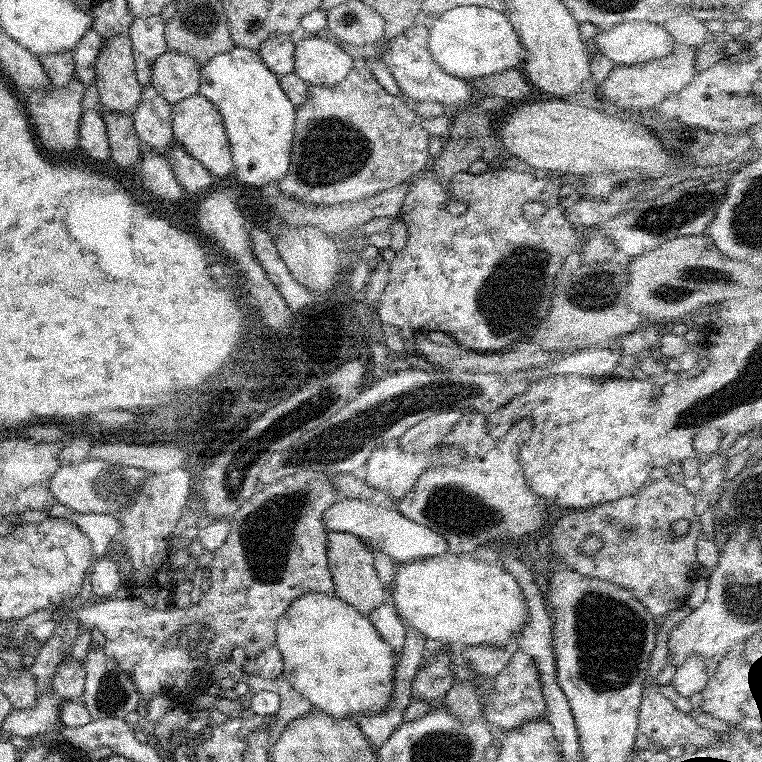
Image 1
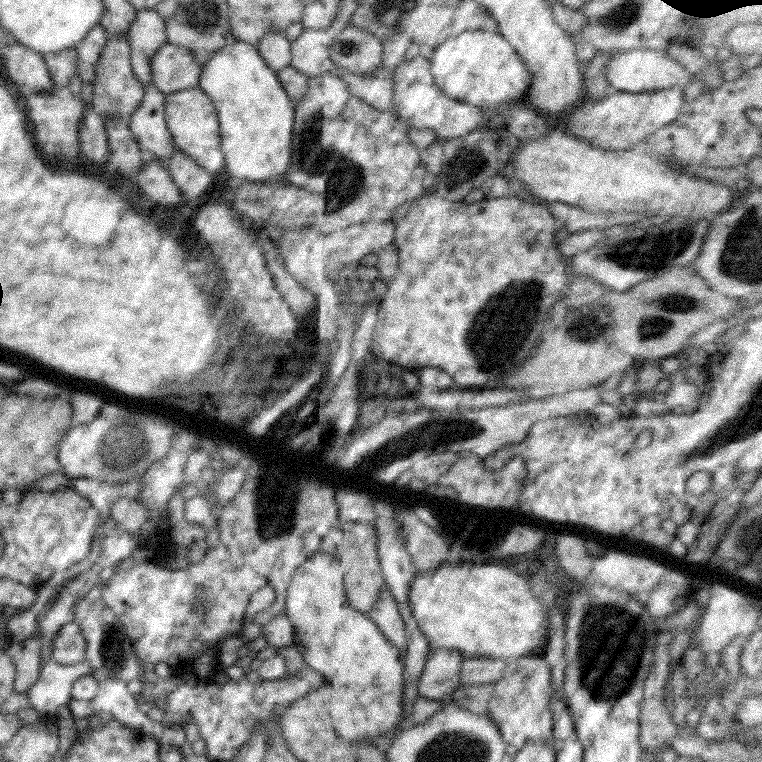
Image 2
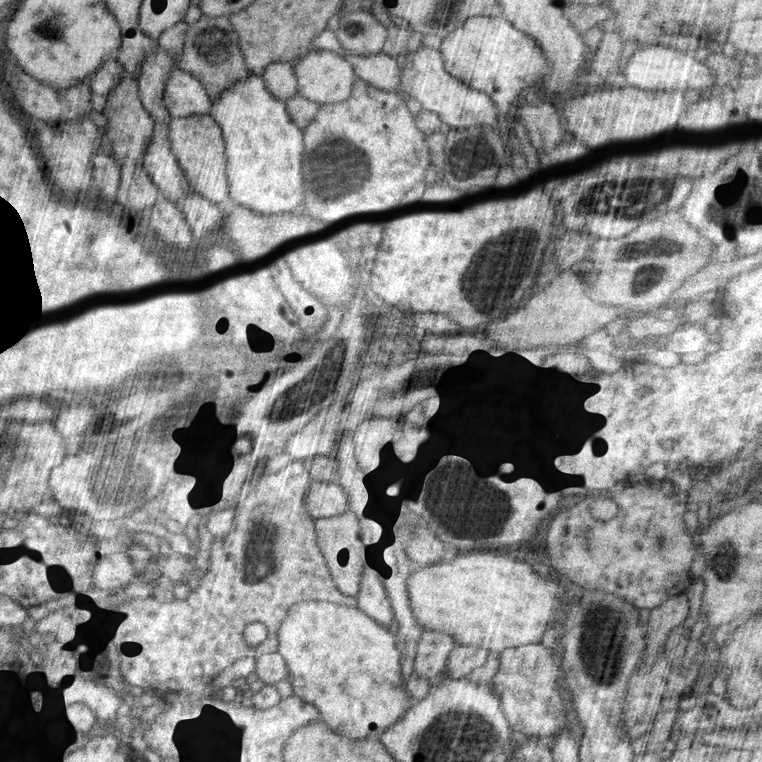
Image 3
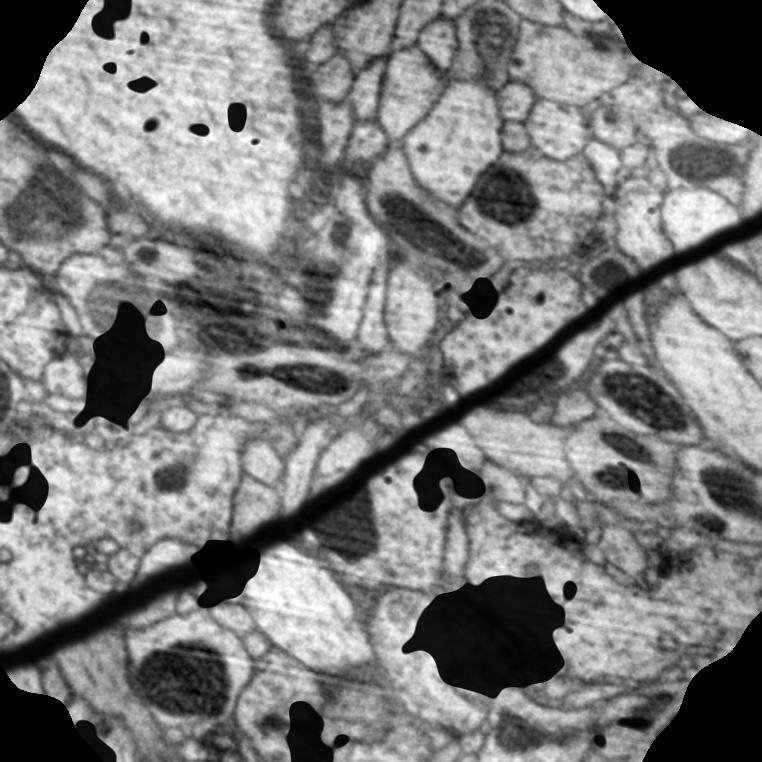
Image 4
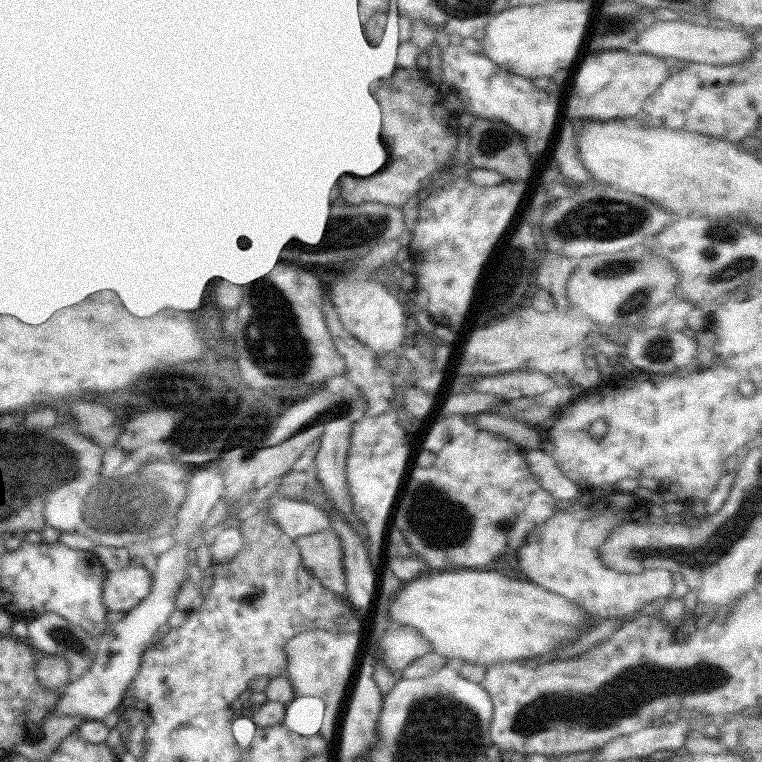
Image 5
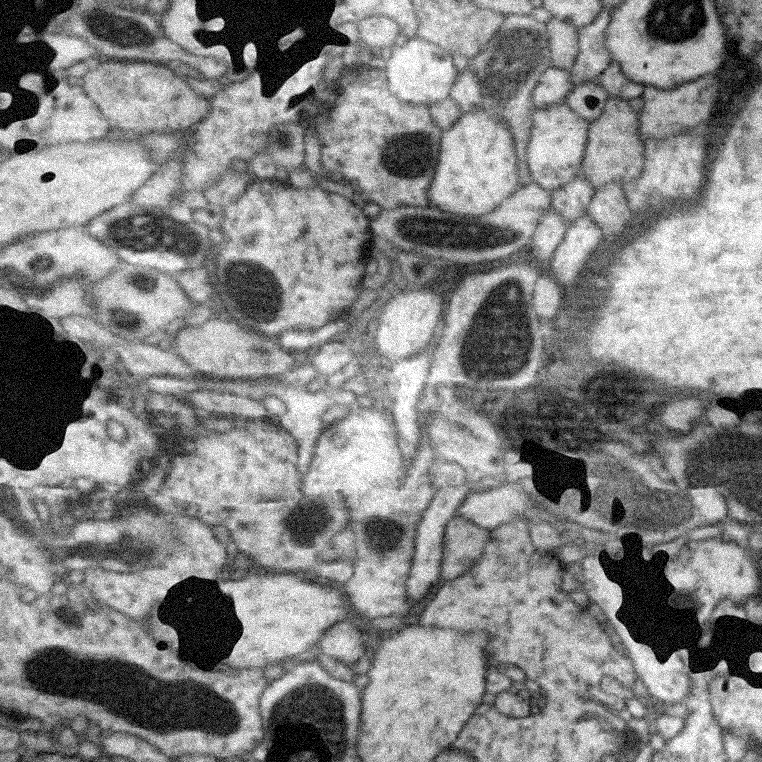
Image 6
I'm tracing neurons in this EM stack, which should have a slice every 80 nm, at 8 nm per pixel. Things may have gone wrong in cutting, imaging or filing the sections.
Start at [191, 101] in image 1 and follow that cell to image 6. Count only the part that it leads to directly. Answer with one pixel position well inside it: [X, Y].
[556, 155]

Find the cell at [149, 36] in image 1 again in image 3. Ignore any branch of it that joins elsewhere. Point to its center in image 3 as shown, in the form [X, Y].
[155, 69]

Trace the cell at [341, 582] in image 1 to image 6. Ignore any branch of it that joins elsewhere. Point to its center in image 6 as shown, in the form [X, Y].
[465, 541]

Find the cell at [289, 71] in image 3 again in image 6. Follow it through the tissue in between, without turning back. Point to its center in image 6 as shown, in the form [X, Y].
[468, 92]

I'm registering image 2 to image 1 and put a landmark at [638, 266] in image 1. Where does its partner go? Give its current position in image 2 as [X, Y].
[634, 297]

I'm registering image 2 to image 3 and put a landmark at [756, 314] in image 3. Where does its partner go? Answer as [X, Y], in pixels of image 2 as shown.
[756, 365]

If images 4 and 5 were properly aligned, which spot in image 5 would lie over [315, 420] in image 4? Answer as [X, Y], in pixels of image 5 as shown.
[324, 453]

